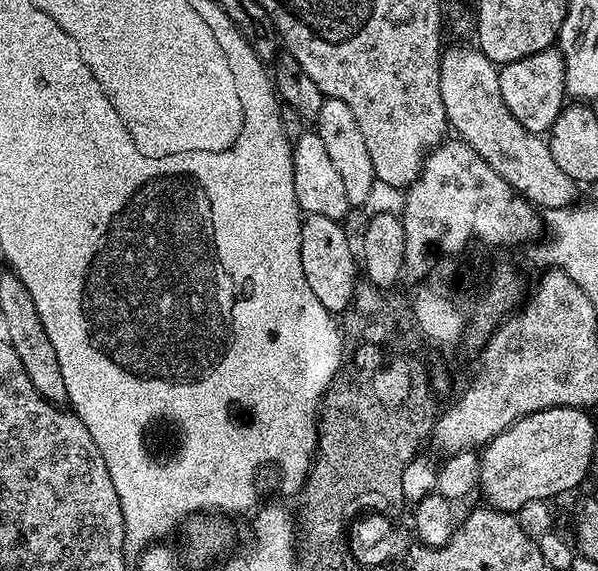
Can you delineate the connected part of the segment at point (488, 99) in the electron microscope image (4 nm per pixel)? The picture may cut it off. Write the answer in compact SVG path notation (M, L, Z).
M474 47L448 48L440 55L438 83L450 129L531 205L546 211L572 205L578 185L558 167L546 139L523 128L506 107L496 63Z

